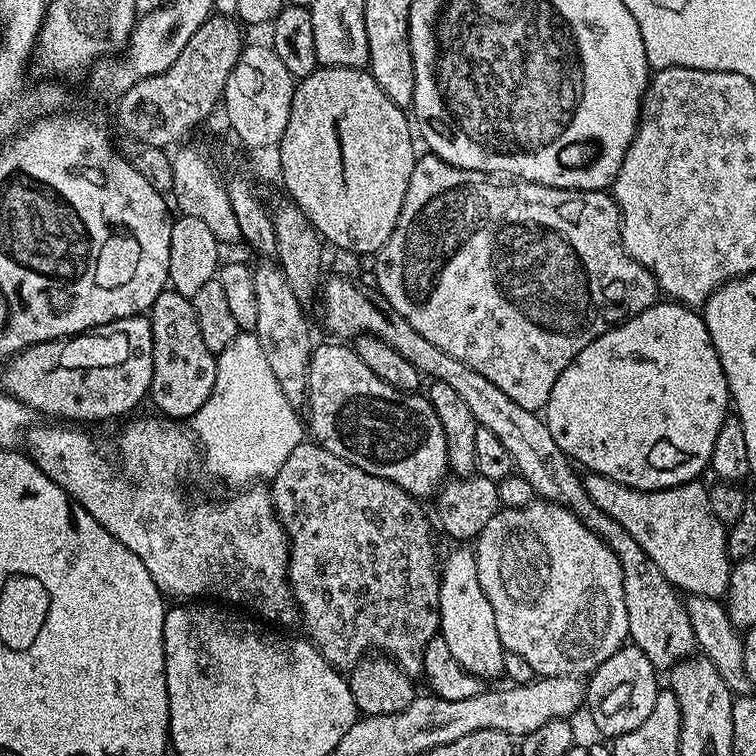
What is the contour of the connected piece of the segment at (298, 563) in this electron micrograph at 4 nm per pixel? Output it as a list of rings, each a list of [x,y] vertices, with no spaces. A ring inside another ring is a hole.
[[[302,442],[298,446],[294,446],[294,450],[290,450],[290,458],[286,458],[286,462],[282,462],[282,470],[278,470],[278,474],[270,481],[270,491],[272,504],[276,507],[276,517],[280,519],[280,524],[287,531],[290,541],[288,582],[292,585],[292,596],[297,602],[299,615],[302,620],[304,616],[304,624],[308,627],[307,639],[319,648],[329,664],[339,666],[341,669],[351,669],[360,663],[369,650],[379,650],[388,659],[395,662],[406,675],[413,678],[419,677],[424,670],[426,646],[440,631],[438,556],[436,560],[436,552],[432,549],[432,528],[428,525],[423,510],[420,509],[421,501],[406,490],[402,490],[394,482],[383,480],[374,474],[366,474],[366,470],[358,470],[358,466],[330,454],[330,450],[321,448],[315,442]]]

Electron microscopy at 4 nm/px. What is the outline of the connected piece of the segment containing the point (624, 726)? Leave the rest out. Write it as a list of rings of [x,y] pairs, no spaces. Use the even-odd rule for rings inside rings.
[[[625,643],[602,666],[598,666],[586,680],[586,712],[592,715],[592,724],[607,738],[615,738],[630,730],[638,730],[642,722],[646,722],[650,710],[654,710],[654,702],[658,685],[656,685],[658,669],[638,650],[635,644]]]

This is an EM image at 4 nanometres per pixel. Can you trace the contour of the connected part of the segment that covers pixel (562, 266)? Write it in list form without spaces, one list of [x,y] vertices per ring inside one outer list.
[[[431,154],[419,157],[414,166],[414,174],[410,174],[410,186],[406,186],[406,198],[402,202],[402,210],[390,238],[380,249],[376,260],[375,287],[390,302],[396,315],[406,318],[426,342],[438,346],[438,350],[446,350],[450,358],[458,358],[458,362],[466,362],[482,378],[490,378],[502,394],[510,394],[518,406],[539,413],[547,409],[550,390],[554,390],[554,382],[578,358],[580,351],[590,342],[594,342],[602,334],[637,316],[642,310],[651,308],[658,300],[658,285],[652,272],[628,255],[620,240],[620,207],[607,191],[577,192],[574,188],[551,188],[536,184],[532,180],[517,180],[515,178],[497,178],[486,172],[462,170],[439,160]]]

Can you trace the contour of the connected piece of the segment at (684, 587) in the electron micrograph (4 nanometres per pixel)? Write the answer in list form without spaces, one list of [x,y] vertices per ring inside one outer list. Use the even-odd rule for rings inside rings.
[[[588,472],[583,481],[590,502],[614,518],[614,522],[618,522],[634,542],[638,542],[673,588],[688,596],[705,596],[710,600],[727,593],[730,571],[728,534],[726,525],[714,518],[707,483],[700,484],[701,481],[695,479],[673,488],[640,492],[597,472]]]

